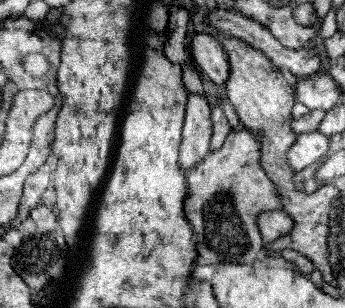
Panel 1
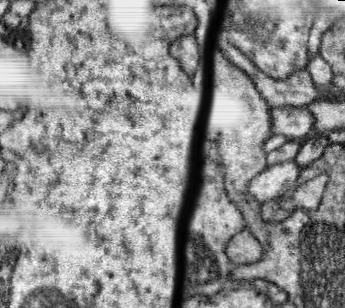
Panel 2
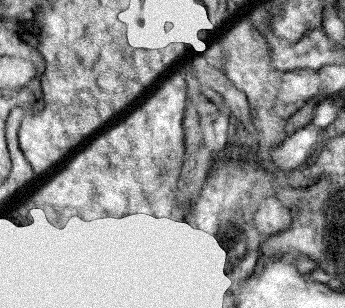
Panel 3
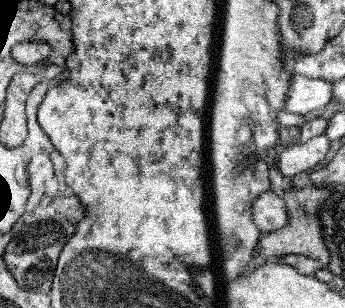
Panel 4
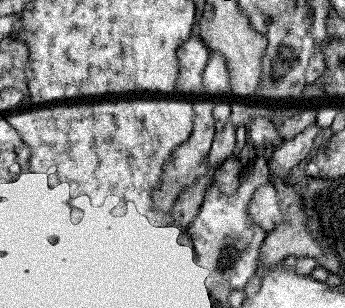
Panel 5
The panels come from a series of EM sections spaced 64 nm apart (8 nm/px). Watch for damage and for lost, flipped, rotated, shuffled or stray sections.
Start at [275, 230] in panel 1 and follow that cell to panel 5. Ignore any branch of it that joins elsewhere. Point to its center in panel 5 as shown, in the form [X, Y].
[264, 209]

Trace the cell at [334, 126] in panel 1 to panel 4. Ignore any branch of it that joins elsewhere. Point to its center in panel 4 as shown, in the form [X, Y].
[341, 125]

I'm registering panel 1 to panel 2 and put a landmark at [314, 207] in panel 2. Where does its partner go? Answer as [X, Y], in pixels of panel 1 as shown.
[340, 179]

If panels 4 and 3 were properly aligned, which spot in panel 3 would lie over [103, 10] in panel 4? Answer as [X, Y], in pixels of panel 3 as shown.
[67, 28]

